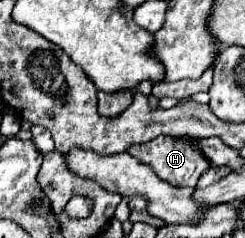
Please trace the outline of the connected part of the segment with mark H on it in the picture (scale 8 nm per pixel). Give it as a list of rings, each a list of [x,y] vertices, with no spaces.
[[[161,136],[161,138],[155,138],[155,140],[139,144],[139,146],[131,146],[127,152],[131,156],[135,156],[137,160],[145,162],[147,166],[151,166],[153,172],[161,180],[165,180],[165,182],[169,182],[173,186],[197,186],[199,176],[205,170],[211,168],[205,154],[201,154],[201,150],[197,150],[197,144],[193,142],[193,138],[187,138],[187,136],[181,136],[181,138]]]

